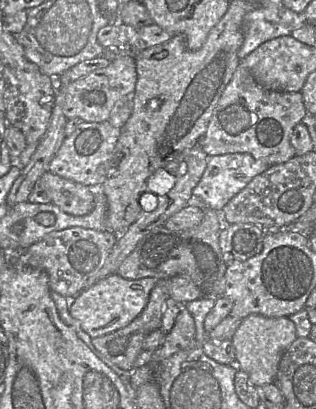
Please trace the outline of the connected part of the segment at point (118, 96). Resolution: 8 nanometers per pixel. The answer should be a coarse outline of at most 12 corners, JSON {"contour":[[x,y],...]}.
{"contour":[[133,52],[65,85],[67,120],[106,122],[137,84]]}

